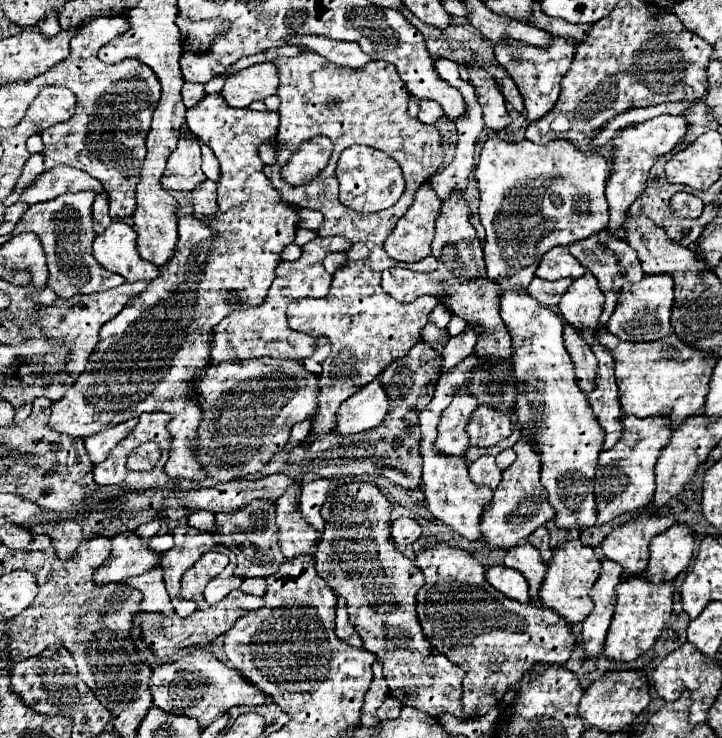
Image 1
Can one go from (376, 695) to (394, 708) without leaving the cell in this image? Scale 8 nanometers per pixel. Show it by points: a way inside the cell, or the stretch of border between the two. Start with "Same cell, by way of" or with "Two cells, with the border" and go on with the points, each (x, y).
Two cells, with the border (376, 714), (378, 708), (380, 708), (380, 706), (384, 703), (384, 700), (386, 700), (386, 698), (390, 695)

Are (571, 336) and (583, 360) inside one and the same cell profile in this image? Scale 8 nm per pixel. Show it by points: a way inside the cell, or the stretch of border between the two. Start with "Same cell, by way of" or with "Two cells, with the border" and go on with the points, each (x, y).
Same cell, by way of (575, 349)

